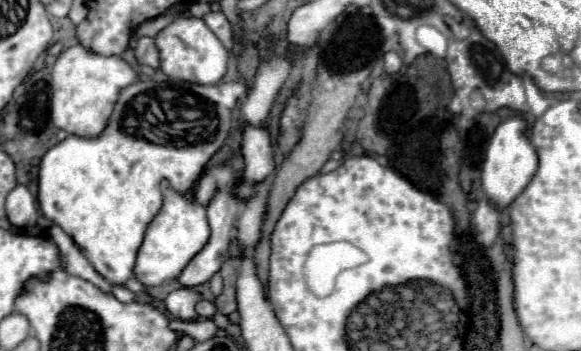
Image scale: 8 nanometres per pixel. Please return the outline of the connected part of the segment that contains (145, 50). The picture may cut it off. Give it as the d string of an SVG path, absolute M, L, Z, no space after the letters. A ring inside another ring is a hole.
M149 36L139 38L137 48L135 48L135 56L141 64L157 68L159 66L159 48L155 46L155 38L149 38Z

